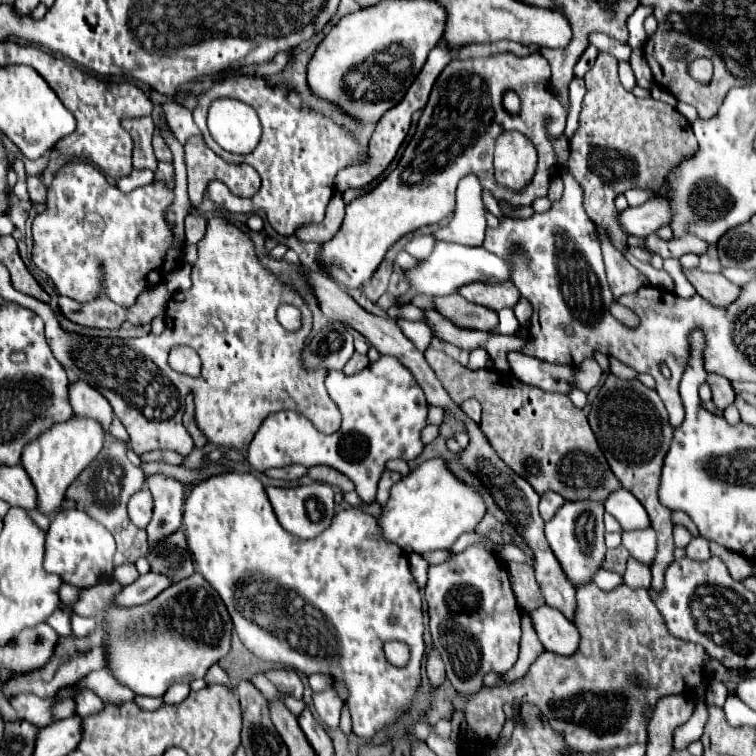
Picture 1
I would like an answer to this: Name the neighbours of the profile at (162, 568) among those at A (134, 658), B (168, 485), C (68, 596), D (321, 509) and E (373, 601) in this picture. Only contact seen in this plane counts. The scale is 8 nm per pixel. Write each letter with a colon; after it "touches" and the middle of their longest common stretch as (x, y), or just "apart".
A: touches (183, 578)
B: touches (164, 537)
C: apart
D: apart
E: touches (188, 548)

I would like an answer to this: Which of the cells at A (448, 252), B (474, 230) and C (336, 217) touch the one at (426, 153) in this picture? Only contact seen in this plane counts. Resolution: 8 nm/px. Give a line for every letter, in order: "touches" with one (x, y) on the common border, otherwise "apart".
A: apart
B: touches (455, 193)
C: touches (339, 227)

